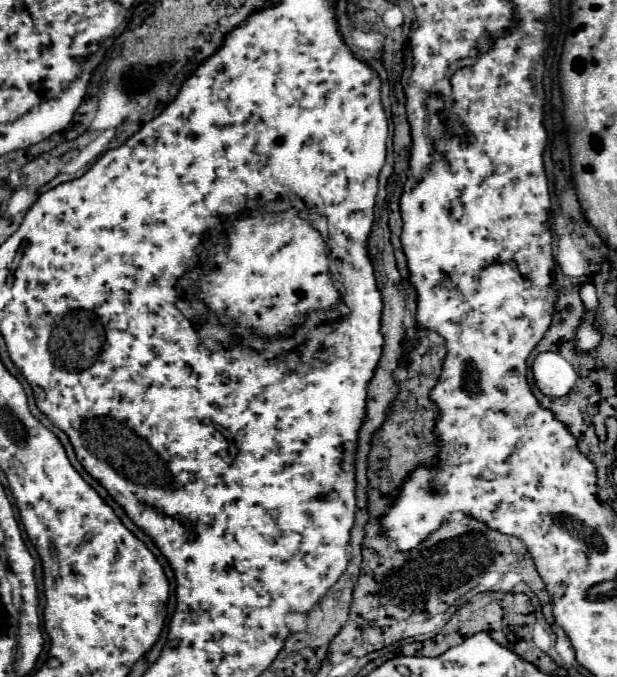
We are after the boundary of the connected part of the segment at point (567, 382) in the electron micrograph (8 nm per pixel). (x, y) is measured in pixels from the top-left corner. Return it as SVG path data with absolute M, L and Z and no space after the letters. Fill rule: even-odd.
M554 352L538 354L532 364L532 374L538 390L552 398L566 396L576 382L574 368L560 354Z

